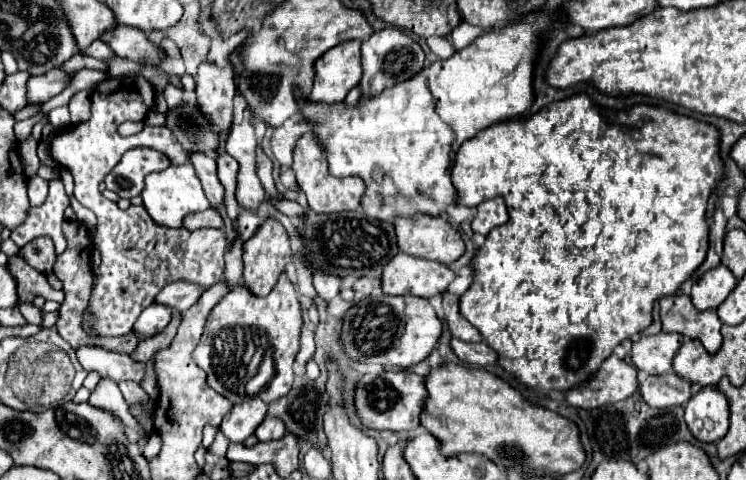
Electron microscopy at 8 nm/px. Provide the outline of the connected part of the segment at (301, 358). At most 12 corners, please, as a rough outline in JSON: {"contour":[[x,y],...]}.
{"contour":[[306,326],[300,338],[296,362],[306,366],[314,354],[314,332]]}

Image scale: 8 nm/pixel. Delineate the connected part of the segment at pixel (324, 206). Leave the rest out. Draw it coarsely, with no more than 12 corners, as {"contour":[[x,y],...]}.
{"contour":[[306,132],[292,168],[317,214],[354,210],[366,190],[358,178],[336,178]]}

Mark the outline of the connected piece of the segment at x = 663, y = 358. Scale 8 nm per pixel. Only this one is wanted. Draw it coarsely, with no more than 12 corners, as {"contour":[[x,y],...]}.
{"contour":[[660,332],[632,344],[632,362],[666,374],[682,334]]}

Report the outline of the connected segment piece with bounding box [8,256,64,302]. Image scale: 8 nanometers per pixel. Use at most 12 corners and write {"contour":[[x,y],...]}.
{"contour":[[20,256],[8,260],[10,274],[18,282],[18,296],[32,302],[36,296],[64,300],[46,276],[28,266]]}

